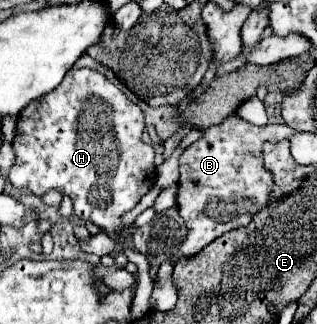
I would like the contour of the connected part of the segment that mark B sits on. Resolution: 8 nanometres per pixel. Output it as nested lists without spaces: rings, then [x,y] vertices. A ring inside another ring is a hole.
[[[239,116],[227,118],[223,124],[209,126],[201,132],[201,138],[179,158],[181,178],[177,208],[189,230],[179,254],[185,258],[197,254],[225,232],[247,226],[253,214],[269,206],[275,182],[273,174],[263,166],[263,144],[291,136],[291,128],[287,124],[253,126]]]

